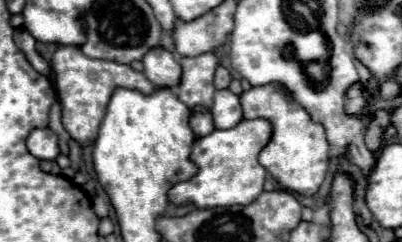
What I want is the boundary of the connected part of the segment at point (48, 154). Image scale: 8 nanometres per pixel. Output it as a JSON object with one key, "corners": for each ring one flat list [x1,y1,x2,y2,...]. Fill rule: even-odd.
{"corners":[[33,129,27,137,27,149,33,157,37,159,57,159,59,155,59,145,57,145,57,135,51,129]]}

